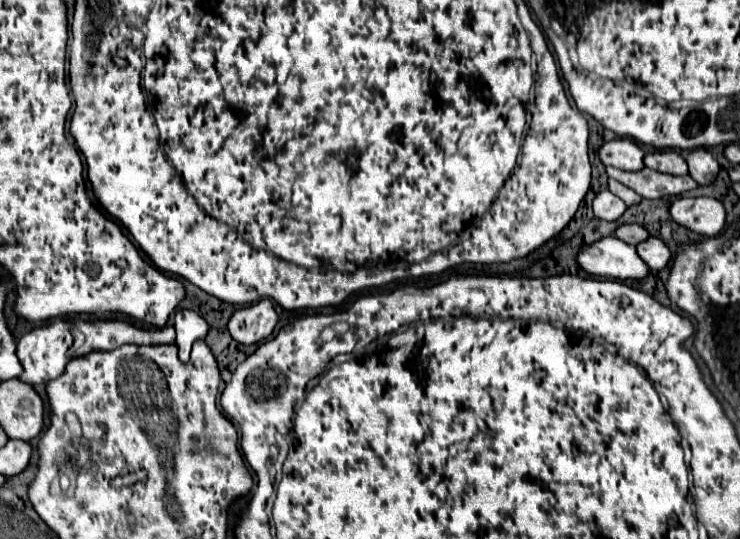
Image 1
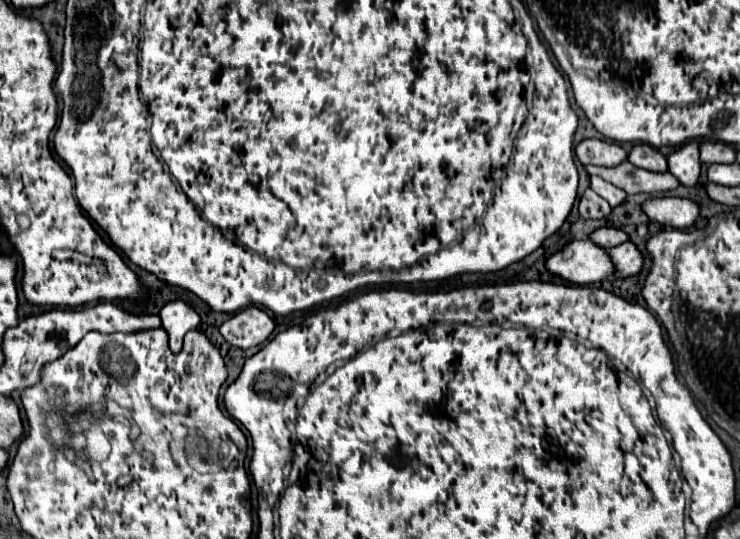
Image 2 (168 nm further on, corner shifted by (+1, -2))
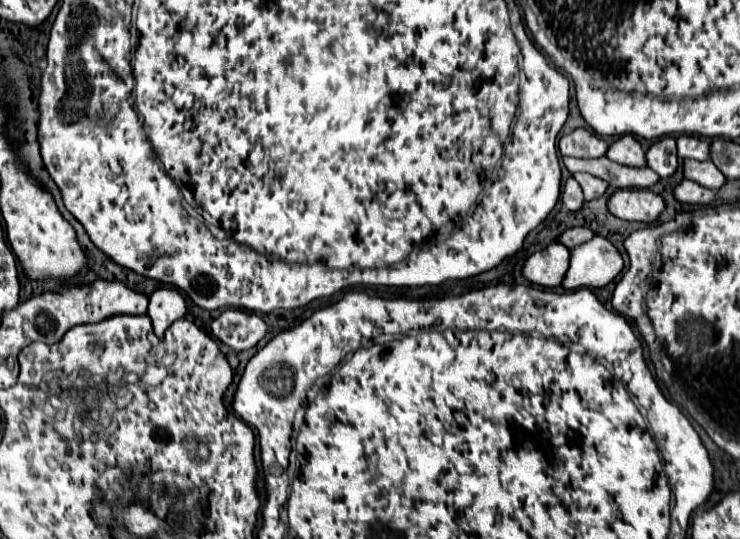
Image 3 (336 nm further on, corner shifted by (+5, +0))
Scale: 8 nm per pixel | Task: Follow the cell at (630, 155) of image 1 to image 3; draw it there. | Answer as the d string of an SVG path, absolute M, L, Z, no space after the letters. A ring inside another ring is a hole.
M575 129L561 137L559 153L563 157L603 157L607 153L607 141L587 129Z

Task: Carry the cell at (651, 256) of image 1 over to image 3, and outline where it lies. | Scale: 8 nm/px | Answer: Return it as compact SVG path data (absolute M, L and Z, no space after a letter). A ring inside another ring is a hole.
M595 237L571 251L571 265L563 287L605 287L625 267L619 249L605 237Z

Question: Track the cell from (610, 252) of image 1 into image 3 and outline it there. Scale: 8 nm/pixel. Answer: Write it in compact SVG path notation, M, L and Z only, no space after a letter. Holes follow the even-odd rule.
M551 243L543 251L533 253L523 267L523 275L541 287L559 287L571 261L571 249L563 243Z

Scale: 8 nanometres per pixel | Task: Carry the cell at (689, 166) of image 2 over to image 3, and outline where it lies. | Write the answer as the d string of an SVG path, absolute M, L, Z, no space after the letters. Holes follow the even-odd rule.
M663 137L655 145L651 145L649 151L647 151L647 165L657 175L661 175L661 179L675 175L675 171L679 167L679 157L677 157L677 151L675 151L675 139Z

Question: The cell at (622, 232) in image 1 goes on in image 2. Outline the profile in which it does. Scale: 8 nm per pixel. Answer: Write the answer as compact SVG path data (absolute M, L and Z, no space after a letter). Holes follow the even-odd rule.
M599 227L599 229L595 229L595 231L589 235L589 239L591 239L595 245L607 249L607 247L613 247L613 245L621 245L621 243L627 241L629 237L627 237L621 229L615 229L615 227Z

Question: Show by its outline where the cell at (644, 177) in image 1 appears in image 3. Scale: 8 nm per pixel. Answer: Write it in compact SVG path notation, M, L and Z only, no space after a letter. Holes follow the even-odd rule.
M563 157L563 163L571 173L577 173L577 171L591 173L607 181L615 189L649 189L655 183L659 183L659 175L655 175L655 171L651 171L649 167L637 169L637 167L617 165L607 157L599 157L599 159Z

